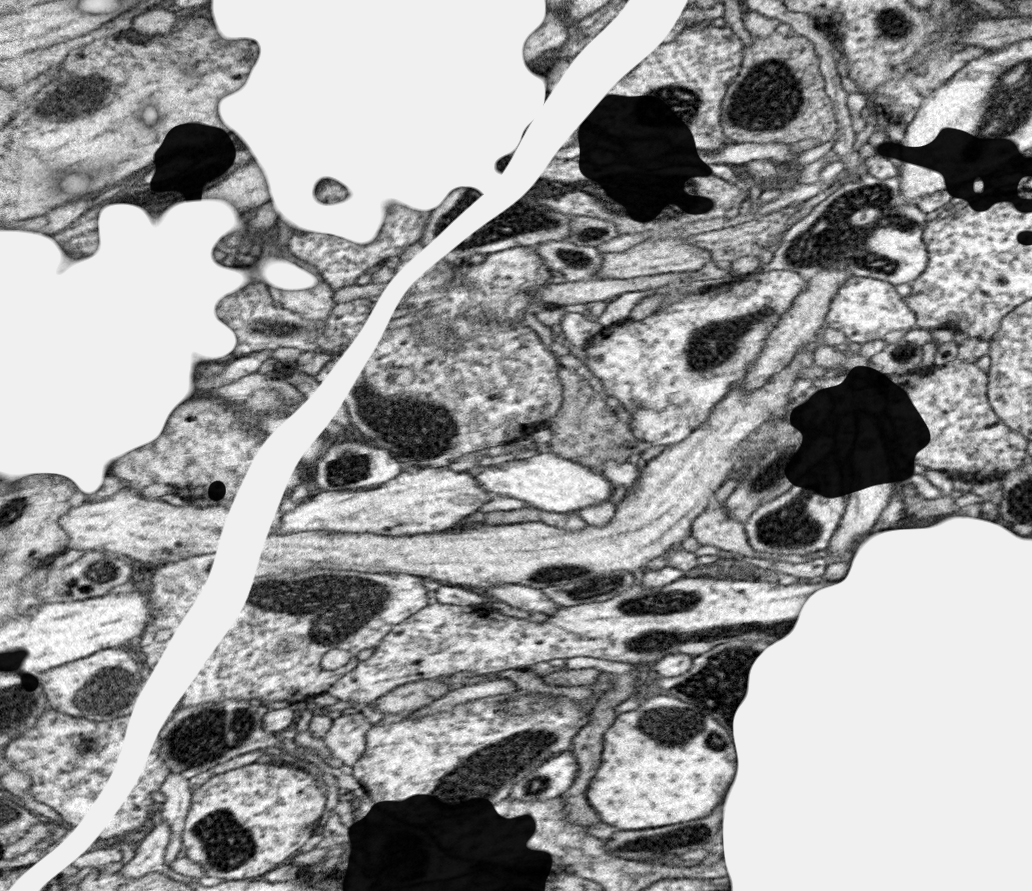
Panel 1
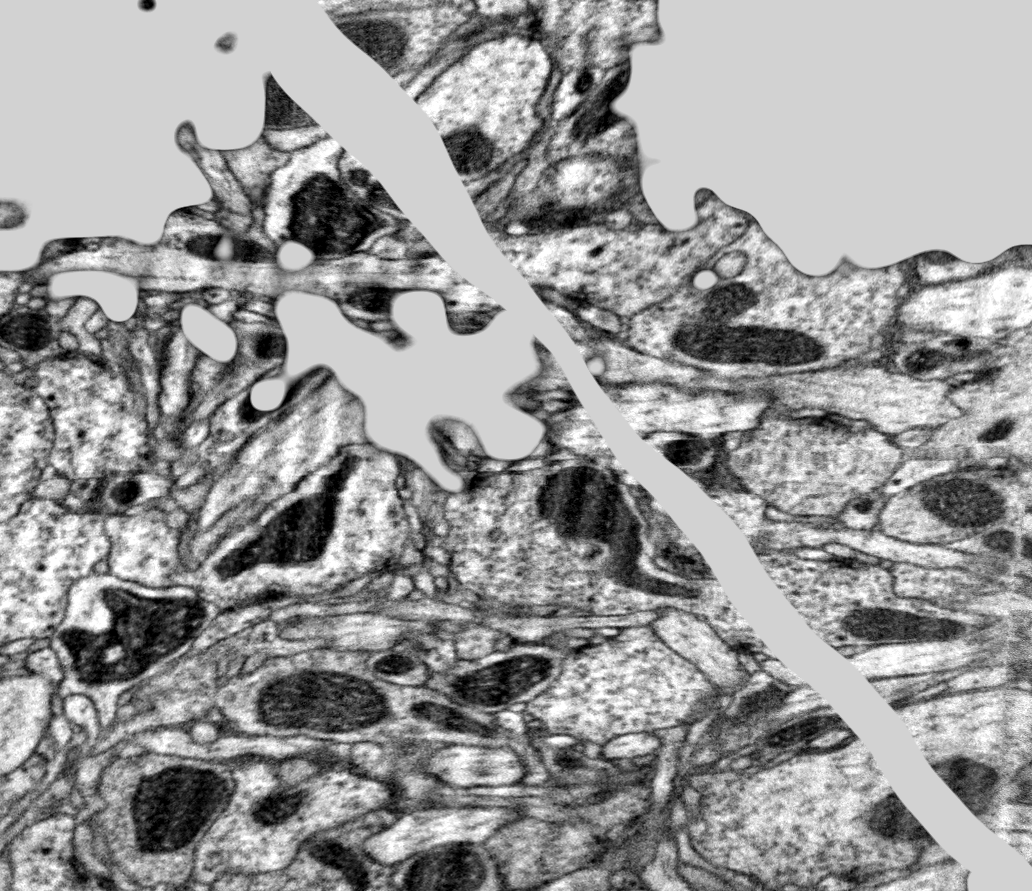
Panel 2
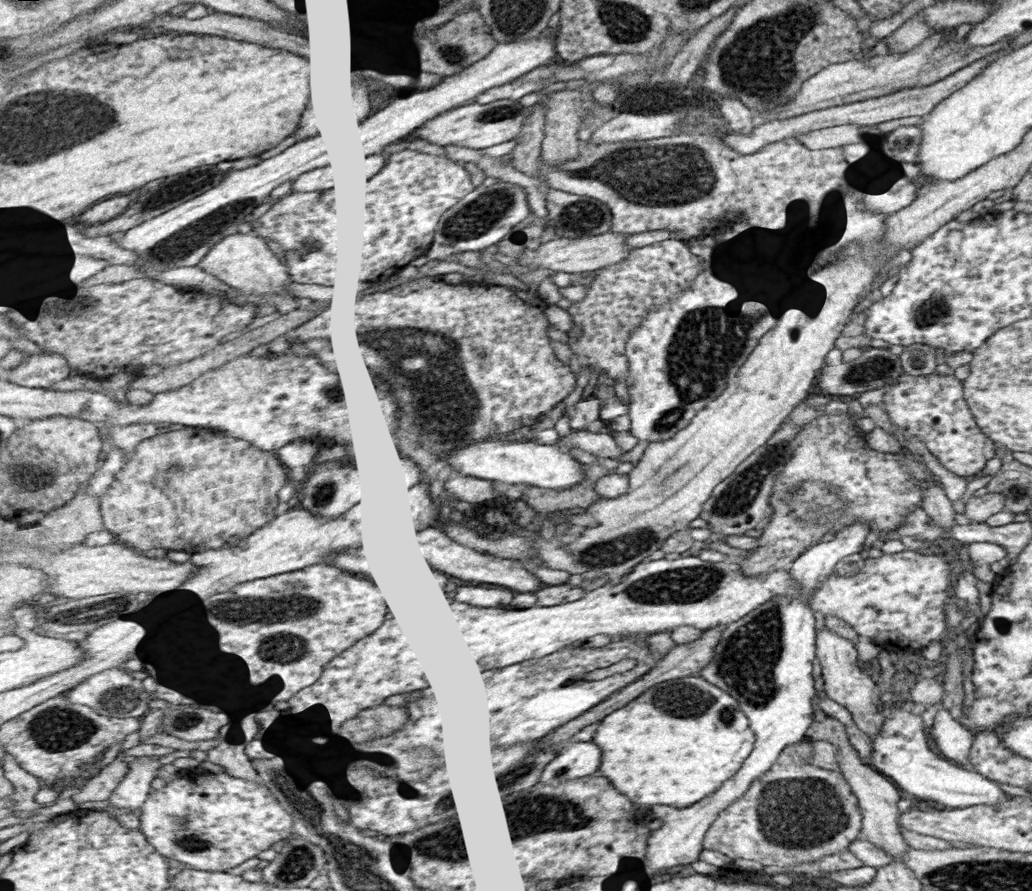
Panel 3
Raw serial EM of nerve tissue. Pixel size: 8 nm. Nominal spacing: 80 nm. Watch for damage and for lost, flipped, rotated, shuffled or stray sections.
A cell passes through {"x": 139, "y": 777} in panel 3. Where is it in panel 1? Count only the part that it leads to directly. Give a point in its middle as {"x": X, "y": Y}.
{"x": 151, "y": 857}

